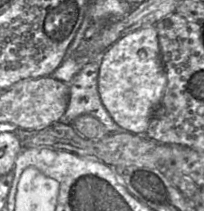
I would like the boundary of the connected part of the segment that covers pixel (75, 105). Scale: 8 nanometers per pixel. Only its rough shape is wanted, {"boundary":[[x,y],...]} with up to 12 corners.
{"boundary":[[90,60],[69,83],[60,122],[82,114],[120,130],[98,92],[99,60]]}

